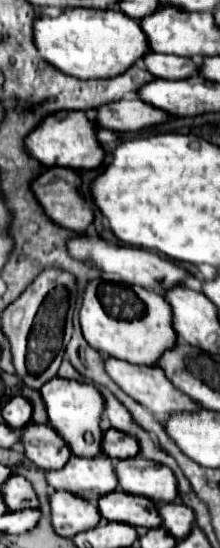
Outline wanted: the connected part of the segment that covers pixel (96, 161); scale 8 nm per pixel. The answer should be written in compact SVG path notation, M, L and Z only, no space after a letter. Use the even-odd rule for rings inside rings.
M80 110L72 112L56 112L46 116L26 138L24 138L24 150L30 158L38 160L42 166L66 166L72 170L92 170L98 168L104 160L104 152L98 146L96 138L96 124Z

